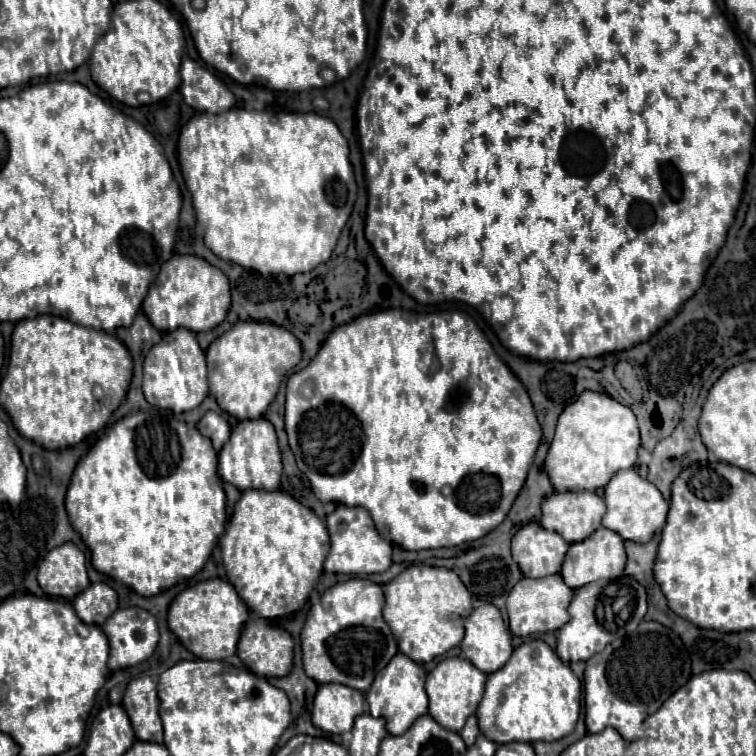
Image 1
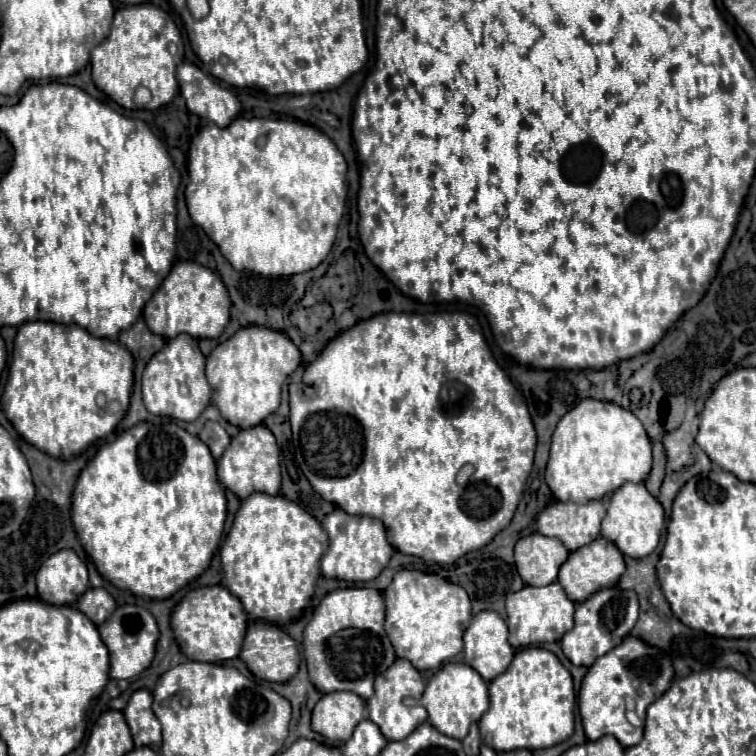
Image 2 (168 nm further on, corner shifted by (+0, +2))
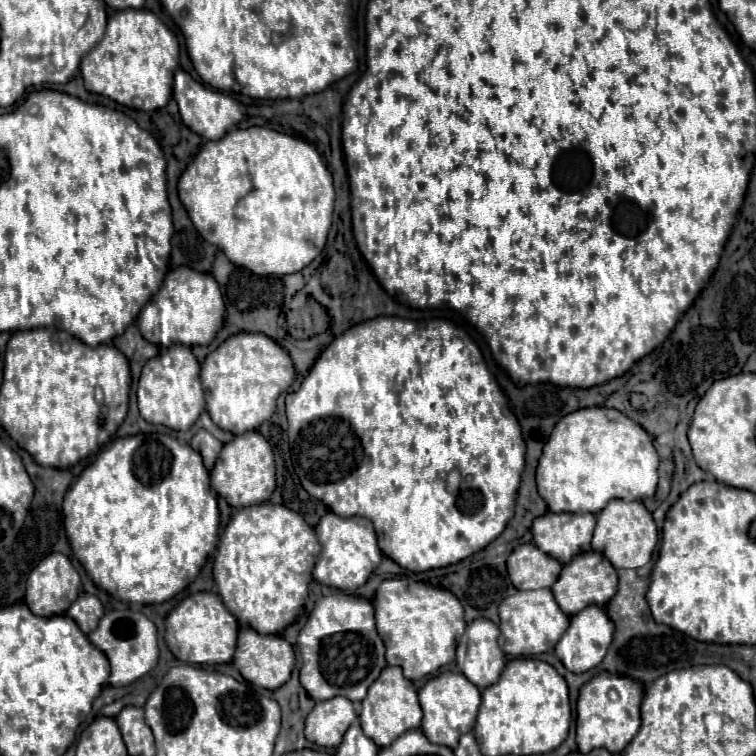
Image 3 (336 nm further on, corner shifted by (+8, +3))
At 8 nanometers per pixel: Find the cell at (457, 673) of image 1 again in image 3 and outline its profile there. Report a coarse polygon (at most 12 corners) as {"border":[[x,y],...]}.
{"border":[[442,672],[418,692],[422,732],[458,746],[472,732],[480,690]]}

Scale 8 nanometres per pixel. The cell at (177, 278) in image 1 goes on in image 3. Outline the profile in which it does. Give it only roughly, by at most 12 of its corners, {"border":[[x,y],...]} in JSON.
{"border":[[180,266],[138,316],[154,346],[206,346],[224,324],[212,274]]}

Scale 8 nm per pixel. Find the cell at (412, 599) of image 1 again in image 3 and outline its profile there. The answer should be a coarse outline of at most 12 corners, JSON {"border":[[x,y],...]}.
{"border":[[390,578],[372,606],[386,662],[420,680],[454,660],[452,592]]}

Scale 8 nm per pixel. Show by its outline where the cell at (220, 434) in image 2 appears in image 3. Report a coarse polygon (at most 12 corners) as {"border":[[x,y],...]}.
{"border":[[198,430],[190,446],[200,452],[212,470],[222,442],[210,432]]}

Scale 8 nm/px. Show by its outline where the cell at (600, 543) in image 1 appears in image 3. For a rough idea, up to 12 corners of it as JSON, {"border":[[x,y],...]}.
{"border":[[592,550],[562,568],[552,586],[560,610],[606,606],[616,568]]}

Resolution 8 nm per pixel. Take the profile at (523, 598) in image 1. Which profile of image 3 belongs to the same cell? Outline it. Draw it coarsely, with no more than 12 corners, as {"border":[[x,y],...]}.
{"border":[[550,588],[500,604],[508,656],[552,650],[570,624]]}

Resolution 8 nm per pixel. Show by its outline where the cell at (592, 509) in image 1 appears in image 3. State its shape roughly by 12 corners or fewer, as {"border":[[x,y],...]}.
{"border":[[544,514],[534,544],[566,564],[590,552],[594,514]]}

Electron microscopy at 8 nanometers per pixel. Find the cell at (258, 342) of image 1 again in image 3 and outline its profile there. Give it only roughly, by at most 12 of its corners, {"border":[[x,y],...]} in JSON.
{"border":[[240,332],[206,356],[214,424],[258,430],[296,370],[264,334]]}

